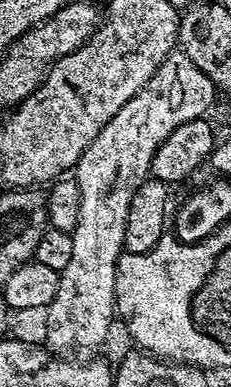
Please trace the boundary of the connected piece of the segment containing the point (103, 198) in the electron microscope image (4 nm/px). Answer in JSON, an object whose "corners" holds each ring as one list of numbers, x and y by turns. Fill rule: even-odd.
{"corners":[[174,49,163,61,163,65,155,69,151,81,147,81,147,85,143,85,143,89,139,89,139,93,135,93,135,97,131,97,131,101,127,101,127,105,123,105,123,109,119,109,119,113,115,113,115,117,111,117,107,125,103,125,99,137,95,137,95,141,87,145,75,168,81,205,79,221,71,233,71,261,67,269,60,271,55,301,51,301,44,312,45,335,49,338,48,346,54,352,93,351,104,345,105,338,109,335,109,326,115,320,115,277,117,262,125,251,127,209,131,209,131,197,135,197,135,189,139,189,139,185,150,178,151,161,159,145,163,145,163,141,167,141,167,137,171,137,171,133,175,133,179,125,202,118,206,114,205,110,213,103,213,95,215,96,215,88,207,73,203,73,203,69,199,69,199,65,195,65,195,61,191,61,191,57,187,57,184,51]]}

